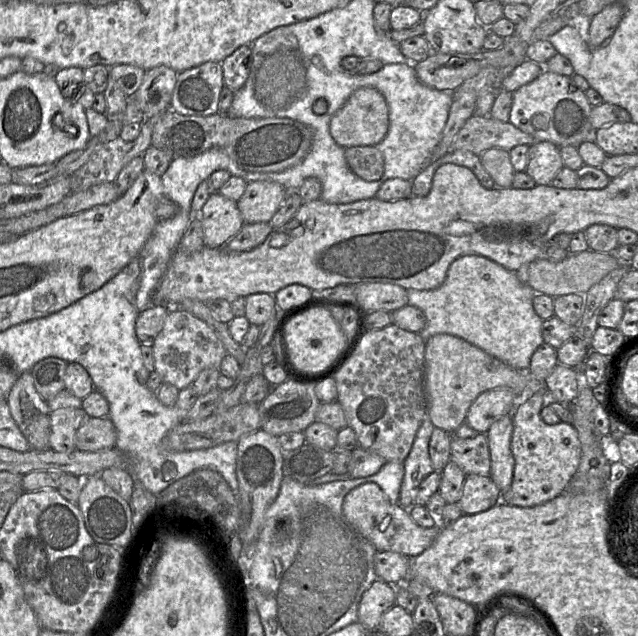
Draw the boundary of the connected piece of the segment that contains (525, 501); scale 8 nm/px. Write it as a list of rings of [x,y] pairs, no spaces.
[[[538,391],[531,396],[522,397],[512,411],[511,449],[515,466],[510,489],[502,493],[501,502],[519,507],[534,507],[546,503],[565,491],[578,469],[582,455],[578,433],[572,424],[564,422],[555,425],[546,424],[542,420],[540,413],[547,402],[547,392]]]

